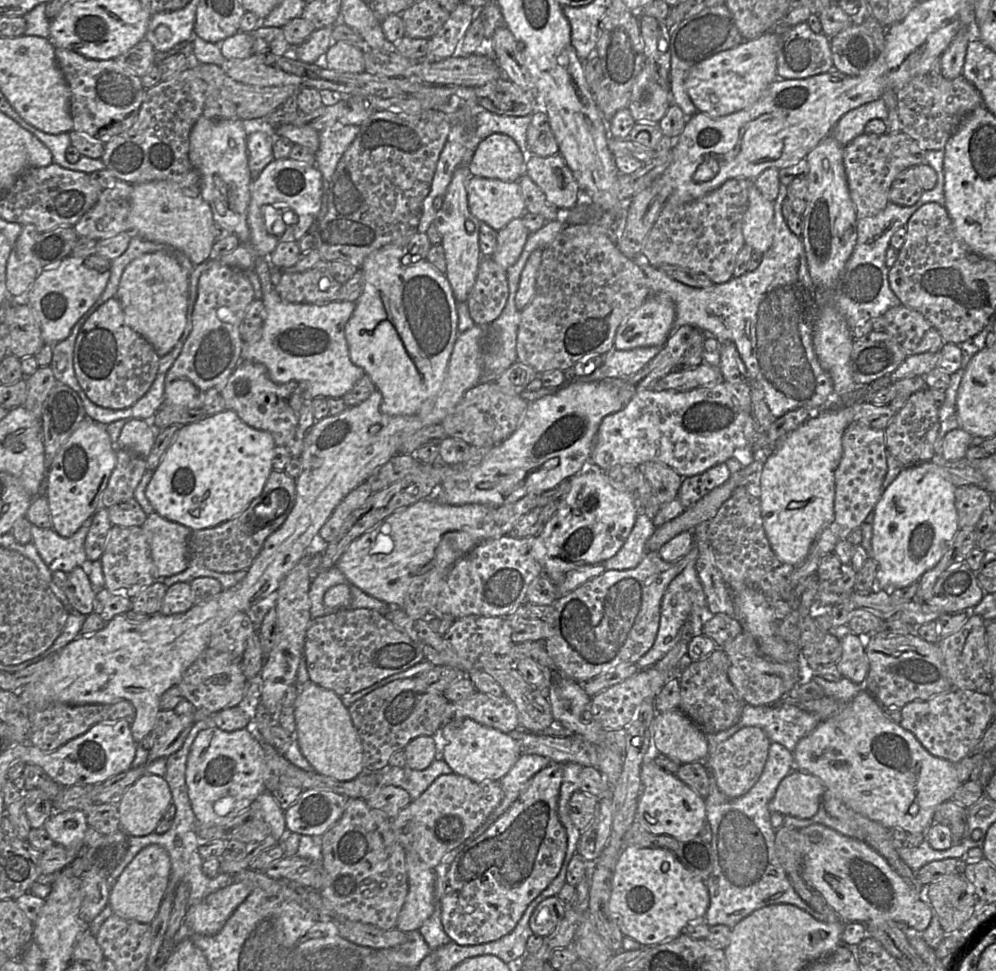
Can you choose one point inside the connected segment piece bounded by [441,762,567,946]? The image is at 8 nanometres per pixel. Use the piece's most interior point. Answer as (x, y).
(492, 880)

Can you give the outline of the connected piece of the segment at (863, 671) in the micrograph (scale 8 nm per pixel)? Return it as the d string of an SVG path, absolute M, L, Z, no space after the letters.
M852 632L845 634L841 639L842 655L837 666L843 677L856 684L865 685L869 671L869 661L863 647L863 640Z

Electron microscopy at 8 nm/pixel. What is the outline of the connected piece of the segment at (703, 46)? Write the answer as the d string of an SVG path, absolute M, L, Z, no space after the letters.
M725 4L705 7L699 13L682 21L670 41L671 103L677 104L685 116L692 116L697 109L685 90L685 81L691 69L705 59L725 50L737 47L744 41L734 18Z

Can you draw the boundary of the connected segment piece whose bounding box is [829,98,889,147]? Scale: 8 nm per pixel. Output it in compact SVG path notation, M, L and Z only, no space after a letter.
M879 98L845 114L837 122L829 135L845 147L857 136L865 133L866 124L870 120L881 119L886 121L888 113L885 101L883 98Z

